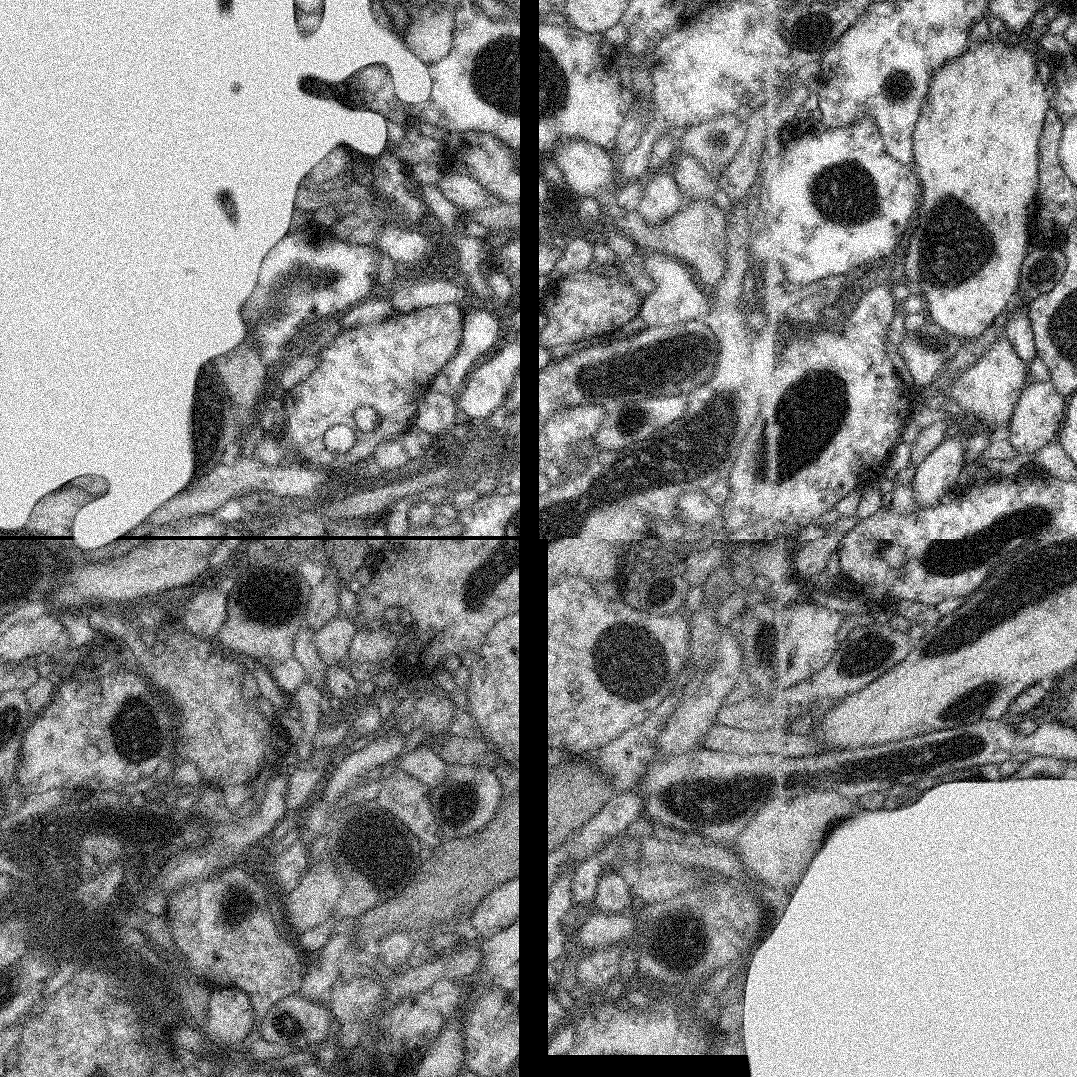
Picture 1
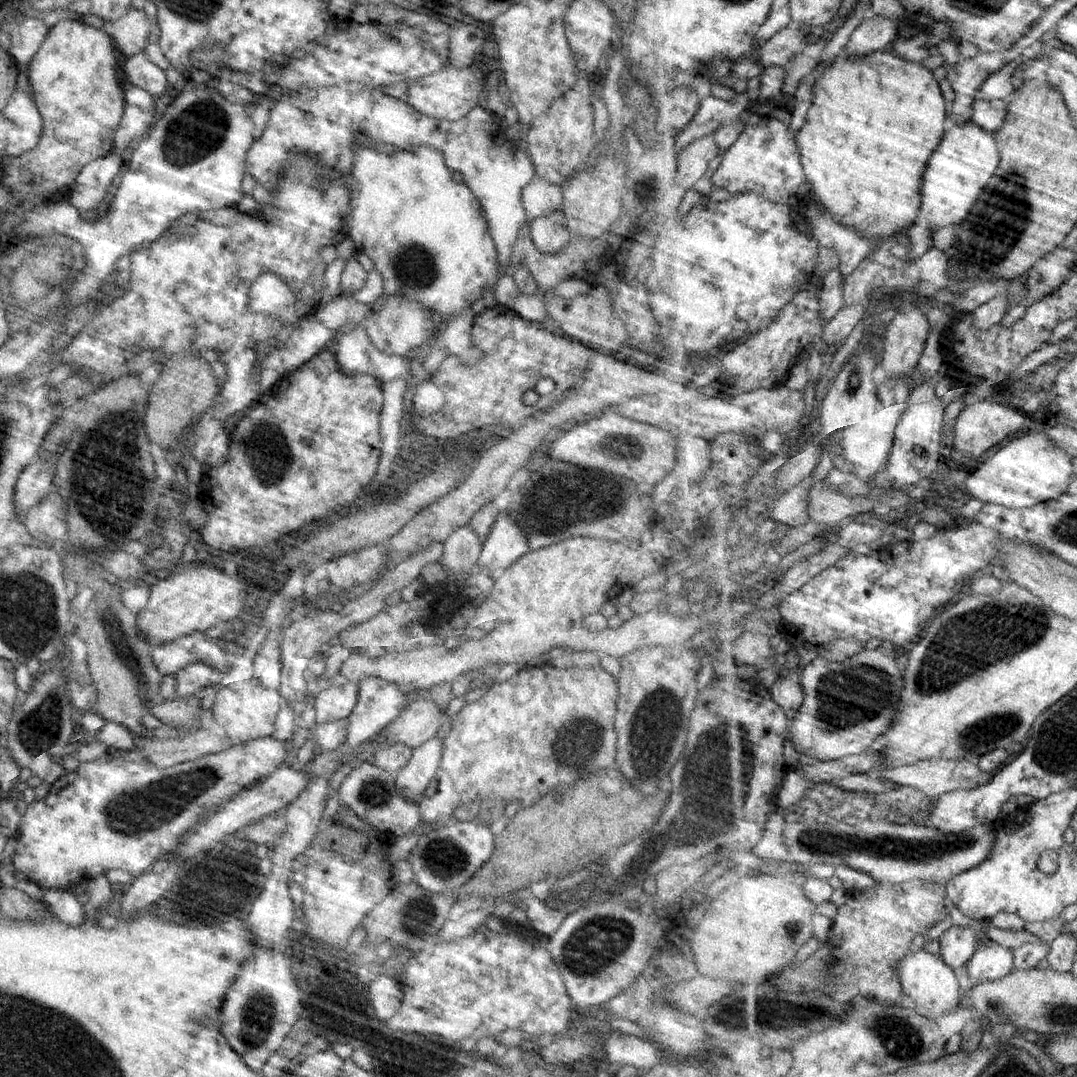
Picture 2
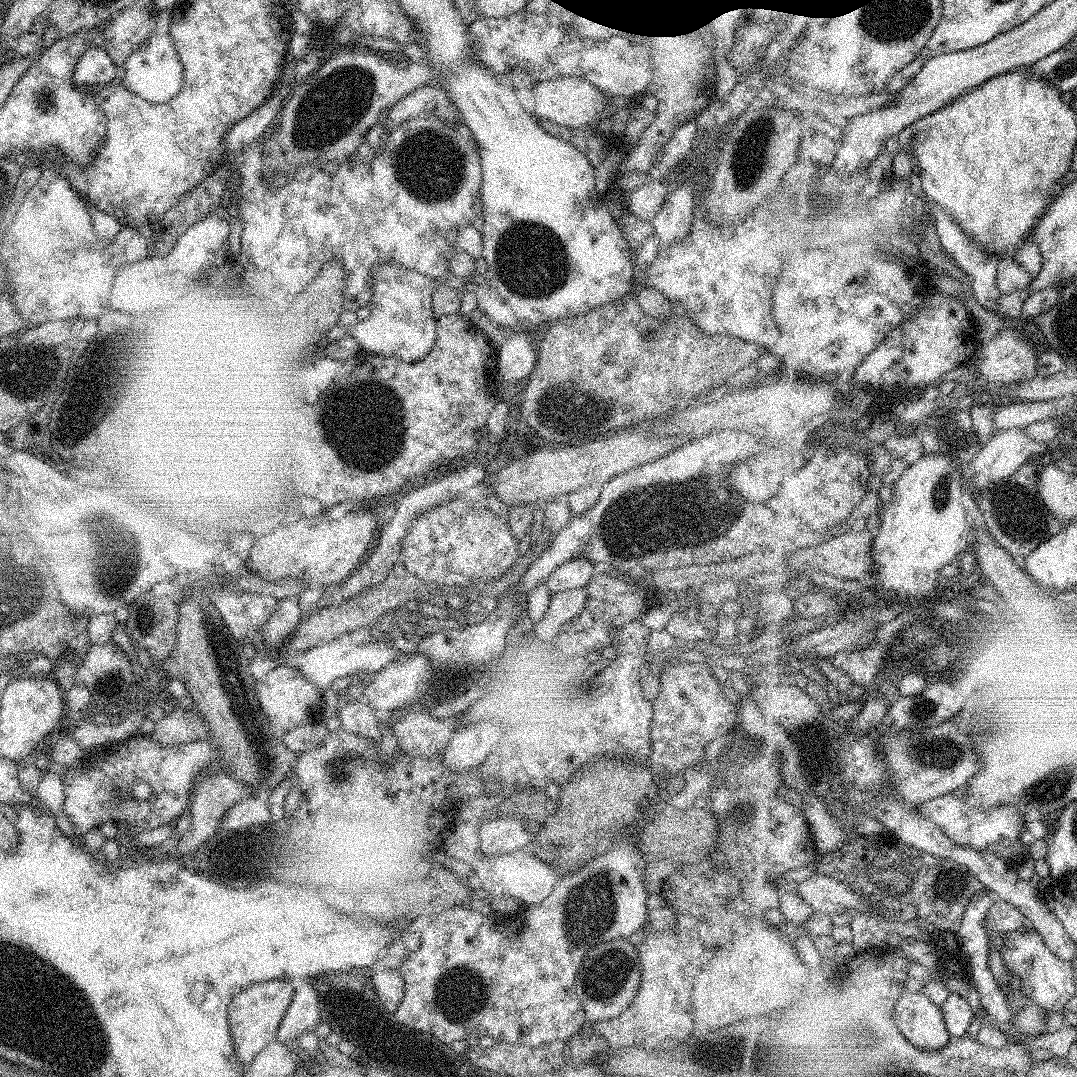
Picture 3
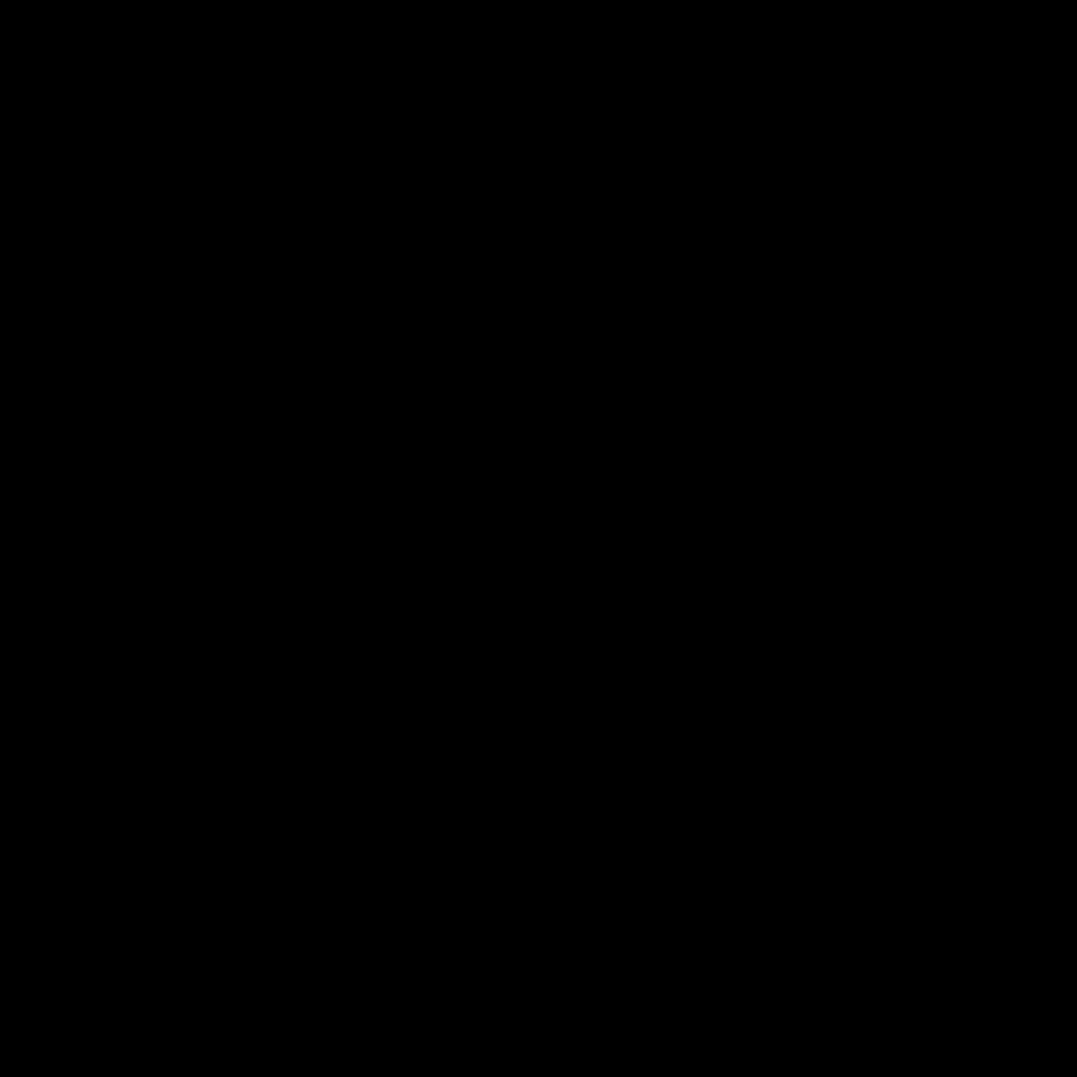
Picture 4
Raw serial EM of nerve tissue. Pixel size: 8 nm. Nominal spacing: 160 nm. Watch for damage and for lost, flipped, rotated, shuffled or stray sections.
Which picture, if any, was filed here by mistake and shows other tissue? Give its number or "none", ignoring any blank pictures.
none

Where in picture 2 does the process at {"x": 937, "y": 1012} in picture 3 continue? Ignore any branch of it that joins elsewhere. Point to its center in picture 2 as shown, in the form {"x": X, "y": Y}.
{"x": 933, "y": 984}

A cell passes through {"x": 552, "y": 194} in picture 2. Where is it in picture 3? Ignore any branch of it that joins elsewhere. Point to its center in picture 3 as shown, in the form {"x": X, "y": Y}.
{"x": 645, "y": 202}

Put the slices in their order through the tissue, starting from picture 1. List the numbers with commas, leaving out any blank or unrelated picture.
1, 2, 3

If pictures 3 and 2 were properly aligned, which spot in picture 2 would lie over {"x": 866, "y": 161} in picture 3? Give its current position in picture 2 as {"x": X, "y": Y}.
{"x": 726, "y": 124}

